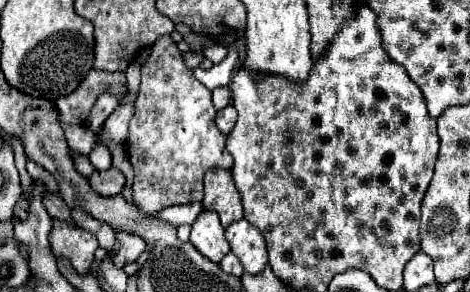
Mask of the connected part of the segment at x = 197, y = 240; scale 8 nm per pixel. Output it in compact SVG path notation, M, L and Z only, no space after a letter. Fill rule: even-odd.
M202 211L192 225L190 243L212 263L220 263L224 255L230 253L230 245L224 237L224 227L214 211Z

